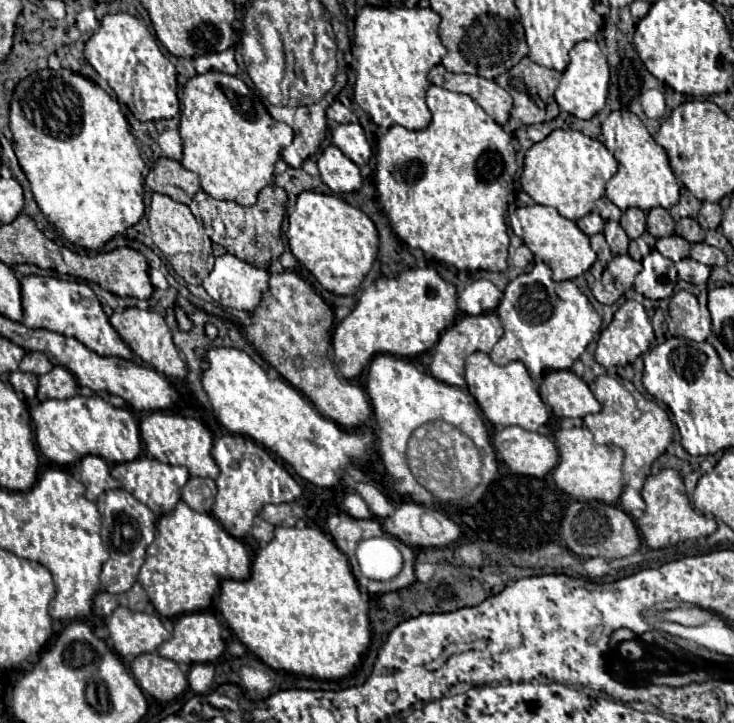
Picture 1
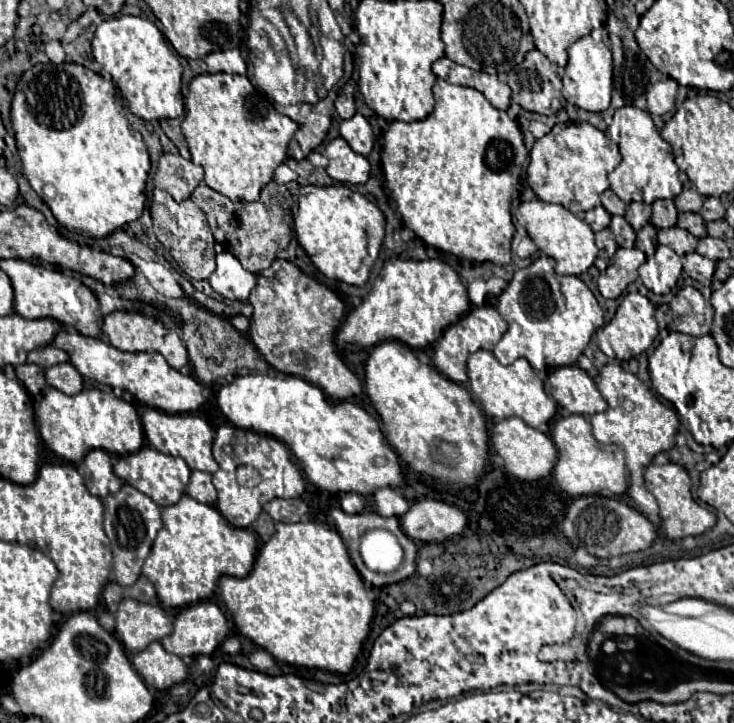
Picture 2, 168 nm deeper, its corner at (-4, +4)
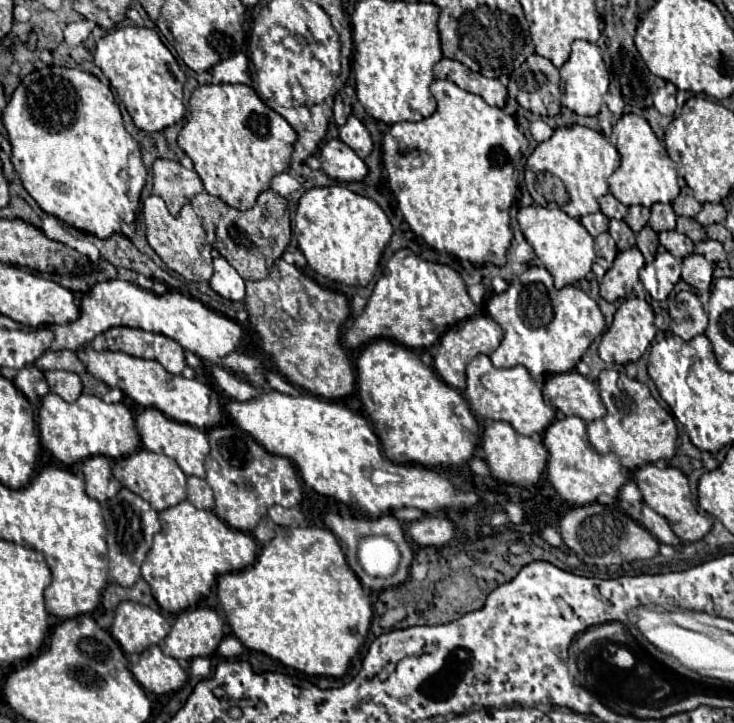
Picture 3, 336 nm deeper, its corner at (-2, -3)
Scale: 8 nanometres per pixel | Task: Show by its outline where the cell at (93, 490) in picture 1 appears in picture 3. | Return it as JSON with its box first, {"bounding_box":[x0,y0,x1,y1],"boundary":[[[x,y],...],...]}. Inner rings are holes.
{"bounding_box":[82,455,120,501],"boundary":[[[97,455],[82,463],[82,473],[86,481],[86,493],[96,501],[106,501],[120,491],[120,481],[112,475],[108,458]]]}

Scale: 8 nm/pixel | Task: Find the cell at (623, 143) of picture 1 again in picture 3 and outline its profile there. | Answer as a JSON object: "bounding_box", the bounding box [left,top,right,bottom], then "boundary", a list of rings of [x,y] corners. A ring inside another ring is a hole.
{"bounding_box":[608,113,680,207],"boundary":[[[634,113],[622,115],[614,125],[609,141],[620,153],[622,163],[610,175],[608,185],[610,185],[610,193],[622,205],[652,207],[654,203],[672,203],[678,197],[680,187],[676,181],[676,163],[668,157],[664,143],[654,135],[654,131],[650,129],[644,117],[638,117]]]}

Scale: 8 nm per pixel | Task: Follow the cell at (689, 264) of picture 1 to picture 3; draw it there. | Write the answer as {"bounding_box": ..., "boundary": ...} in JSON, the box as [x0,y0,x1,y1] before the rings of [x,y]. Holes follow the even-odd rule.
{"bounding_box":[682,255,714,291],"boundary":[[[690,255],[682,261],[682,279],[700,291],[710,287],[712,271],[714,271],[714,265],[708,263],[702,255]]]}

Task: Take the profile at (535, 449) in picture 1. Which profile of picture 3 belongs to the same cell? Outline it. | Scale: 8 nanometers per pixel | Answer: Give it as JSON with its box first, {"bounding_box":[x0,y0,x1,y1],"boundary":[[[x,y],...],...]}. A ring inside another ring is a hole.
{"bounding_box":[482,421,548,487],"boundary":[[[504,421],[490,423],[484,429],[482,449],[486,453],[486,463],[488,463],[494,479],[500,479],[504,483],[512,483],[518,487],[536,485],[540,481],[540,477],[546,469],[546,461],[548,461],[548,453],[546,453],[546,447],[542,441],[514,433],[514,427],[506,425]]]}

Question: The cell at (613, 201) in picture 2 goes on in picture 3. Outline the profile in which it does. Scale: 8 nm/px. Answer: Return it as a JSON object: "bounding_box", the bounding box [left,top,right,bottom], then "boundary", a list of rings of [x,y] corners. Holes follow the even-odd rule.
{"bounding_box":[598,193,628,219],"boundary":[[[610,193],[604,195],[604,197],[600,197],[598,203],[600,203],[600,211],[606,217],[610,217],[610,219],[624,219],[626,213],[628,213],[628,209],[614,195],[610,195]]]}

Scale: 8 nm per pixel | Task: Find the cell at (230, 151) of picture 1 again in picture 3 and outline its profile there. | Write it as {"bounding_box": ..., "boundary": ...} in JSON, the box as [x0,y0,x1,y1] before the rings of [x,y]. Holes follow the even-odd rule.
{"bounding_box":[178,85,296,209],"boundary":[[[200,85],[192,91],[188,121],[178,145],[192,159],[204,189],[234,209],[252,209],[258,195],[270,189],[274,175],[288,171],[296,131],[272,111],[250,85]]]}

